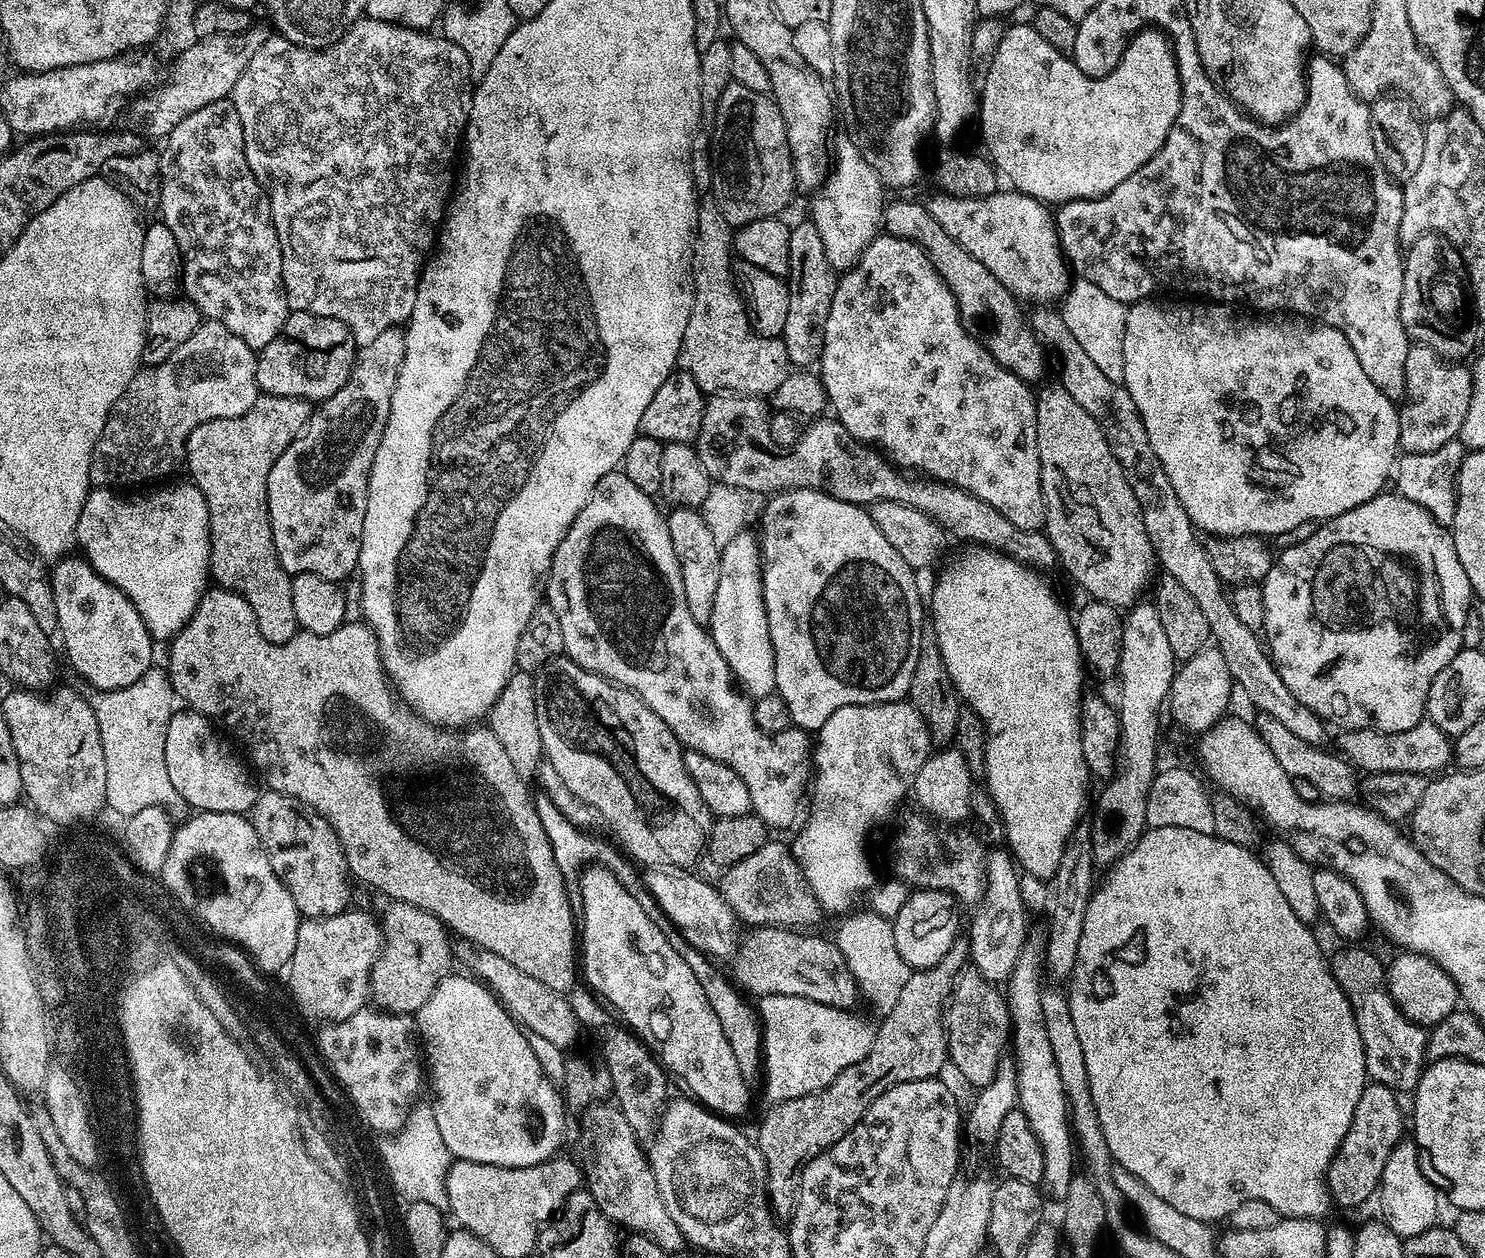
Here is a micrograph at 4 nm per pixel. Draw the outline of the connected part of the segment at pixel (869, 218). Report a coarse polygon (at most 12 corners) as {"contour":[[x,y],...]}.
{"contour":[[837,135],[811,223],[837,270],[881,235],[886,189]]}

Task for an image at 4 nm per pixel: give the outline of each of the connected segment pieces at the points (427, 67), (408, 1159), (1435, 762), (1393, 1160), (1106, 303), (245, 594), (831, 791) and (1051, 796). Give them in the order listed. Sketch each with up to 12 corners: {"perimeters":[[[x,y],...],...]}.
{"perimeters":[[[272,34],[230,95],[289,309],[412,319],[474,77]],[[417,1107],[386,1146],[392,1190],[448,1207],[452,1161],[431,1109]],[[1423,719],[1401,732],[1339,733],[1339,753],[1364,774],[1445,771],[1454,744]],[[1415,1143],[1388,1155],[1378,1200],[1401,1238],[1437,1223],[1440,1196]],[[1083,278],[1062,315],[1074,342],[1123,384],[1129,309]],[[261,395],[190,434],[211,575],[262,638],[298,631],[276,553],[268,479],[307,400]],[[907,699],[842,706],[814,736],[791,841],[823,911],[878,884],[868,835],[932,736]],[[972,546],[930,627],[988,737],[1007,847],[1051,881],[1088,804],[1074,616]]]}

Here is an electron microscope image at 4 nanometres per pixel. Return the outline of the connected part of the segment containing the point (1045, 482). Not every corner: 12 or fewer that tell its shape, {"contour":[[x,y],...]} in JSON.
{"contour":[[1035,393],[1044,528],[1093,601],[1157,571],[1134,490],[1090,414]]}

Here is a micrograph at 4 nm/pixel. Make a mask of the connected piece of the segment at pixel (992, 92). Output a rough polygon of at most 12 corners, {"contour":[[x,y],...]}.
{"contour":[[1031,23],[978,92],[1017,192],[1096,200],[1166,142],[1172,41],[1145,27],[1093,78]]}

